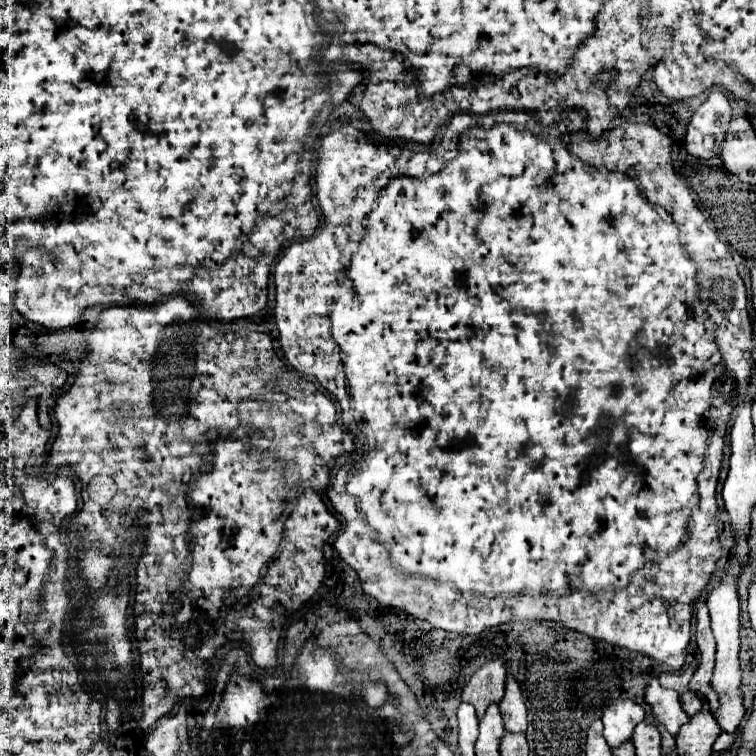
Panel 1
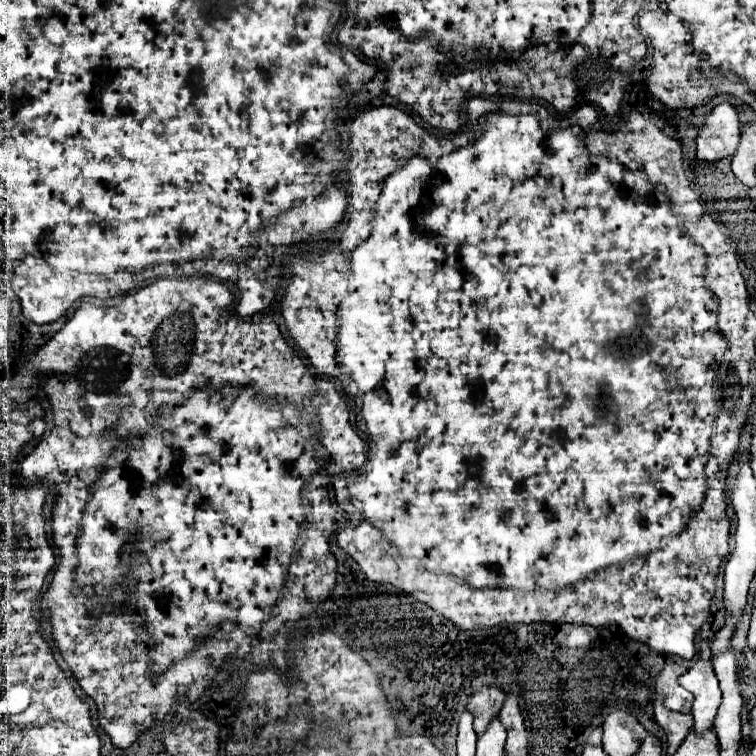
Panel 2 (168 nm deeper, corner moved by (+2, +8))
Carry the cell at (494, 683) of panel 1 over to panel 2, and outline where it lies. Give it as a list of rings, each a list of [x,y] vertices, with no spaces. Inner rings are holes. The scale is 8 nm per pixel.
[[[494,684],[482,686],[482,688],[478,688],[478,692],[474,692],[470,696],[468,710],[474,714],[474,730],[478,734],[482,734],[486,730],[488,722],[498,716],[504,698],[506,698],[506,694]]]

